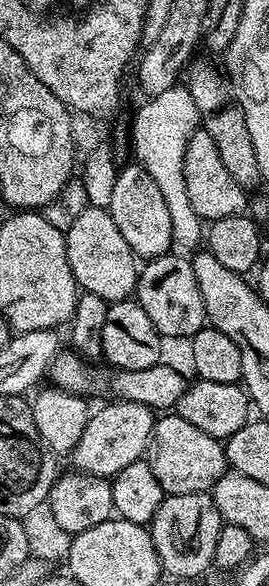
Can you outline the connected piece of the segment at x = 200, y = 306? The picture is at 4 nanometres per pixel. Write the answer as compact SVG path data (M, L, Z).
M171 251L151 257L141 266L138 274L136 300L144 307L152 327L164 336L195 337L201 329L207 328L204 311L204 295L200 295L200 283L196 283L196 271L192 271L192 260L178 251Z

